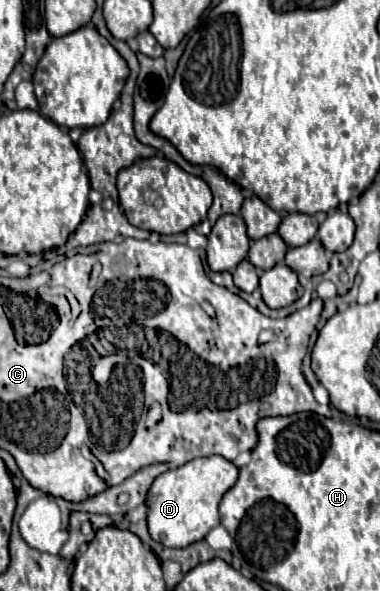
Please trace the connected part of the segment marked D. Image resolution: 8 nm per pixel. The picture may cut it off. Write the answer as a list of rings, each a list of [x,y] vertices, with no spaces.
[[[224,456],[194,458],[174,470],[160,474],[150,486],[146,498],[150,536],[168,548],[184,548],[202,540],[214,526],[220,524],[220,498],[236,484],[236,480],[238,468]]]

